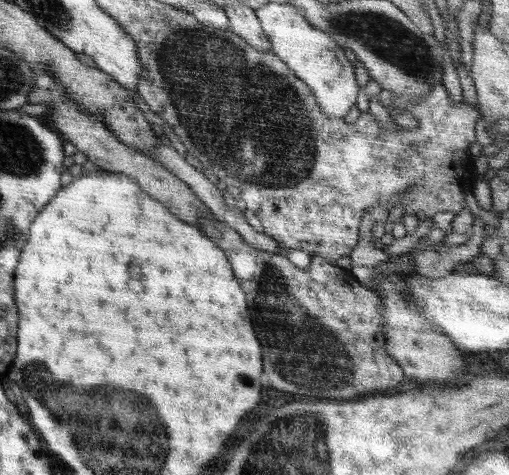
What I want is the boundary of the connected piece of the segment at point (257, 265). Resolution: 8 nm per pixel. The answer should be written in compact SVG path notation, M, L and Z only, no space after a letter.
M204 218L201 223L202 233L206 233L224 251L232 265L234 277L246 293L254 333L262 345L264 373L274 389L300 393L314 399L354 399L394 389L404 379L402 369L390 359L384 349L385 317L380 296L371 286L359 282L351 270L318 255L312 257L309 267L301 269L292 264L286 255L262 251L248 245L237 231L224 222Z

